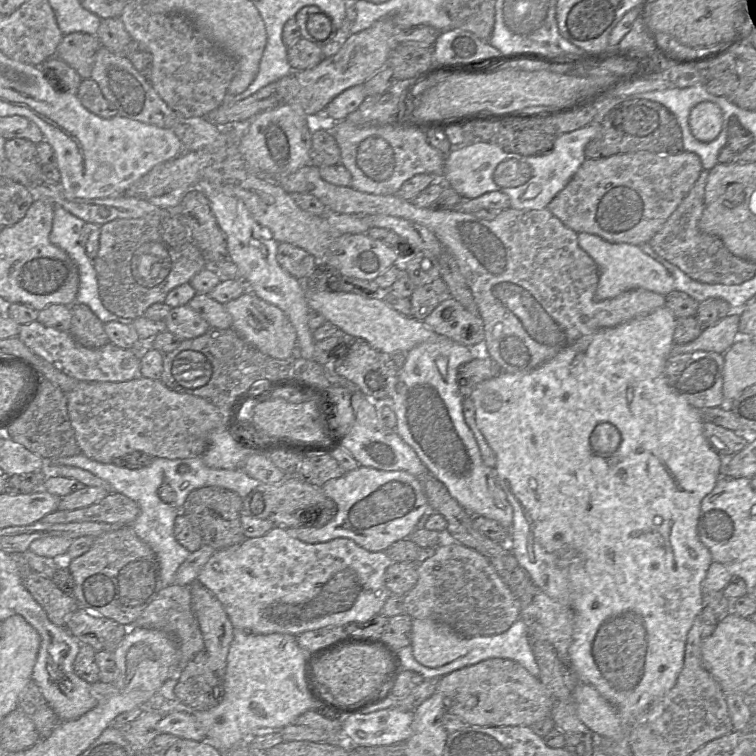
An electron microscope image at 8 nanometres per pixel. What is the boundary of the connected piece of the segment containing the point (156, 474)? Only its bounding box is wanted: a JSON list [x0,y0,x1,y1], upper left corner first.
[41,452,261,587]

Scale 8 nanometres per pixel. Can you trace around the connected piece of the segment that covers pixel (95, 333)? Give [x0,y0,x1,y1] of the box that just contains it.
[69,301,109,348]

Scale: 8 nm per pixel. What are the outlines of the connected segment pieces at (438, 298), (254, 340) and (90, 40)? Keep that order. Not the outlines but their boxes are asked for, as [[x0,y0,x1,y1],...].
[[410,278,450,321],[224,291,297,359],[56,33,102,79]]

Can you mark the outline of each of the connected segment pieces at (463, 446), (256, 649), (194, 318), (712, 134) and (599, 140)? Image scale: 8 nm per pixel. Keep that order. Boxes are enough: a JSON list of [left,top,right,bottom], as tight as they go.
[[392,338,513,529],[142,629,321,750],[165,304,210,339],[689,102,723,143],[585,98,683,159]]

